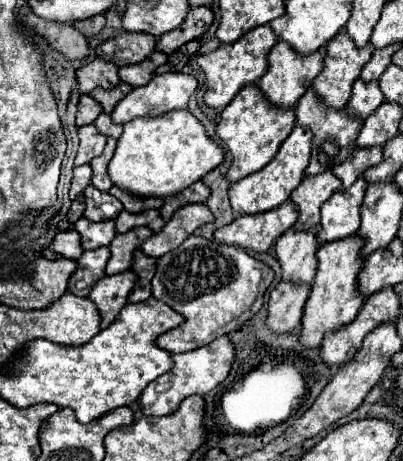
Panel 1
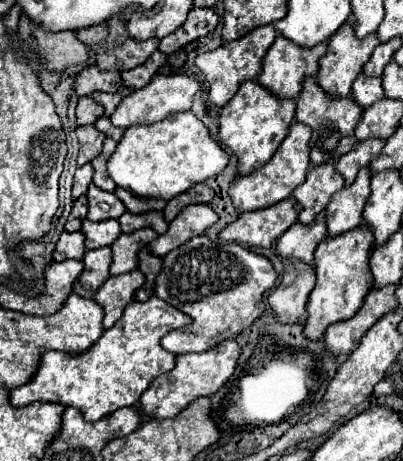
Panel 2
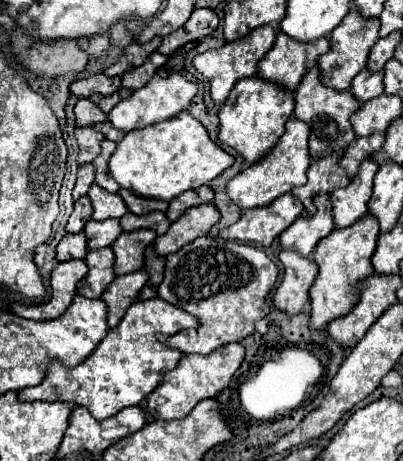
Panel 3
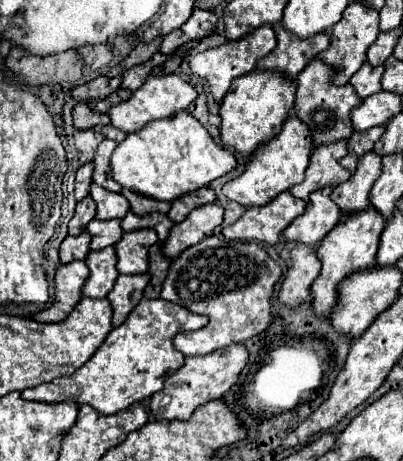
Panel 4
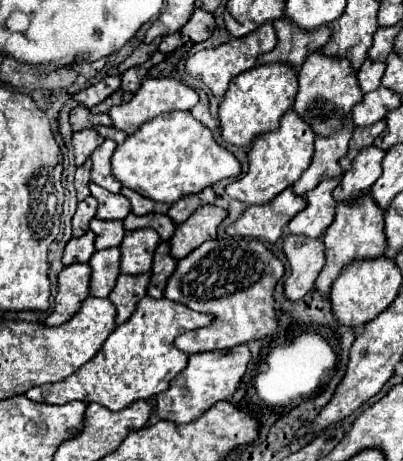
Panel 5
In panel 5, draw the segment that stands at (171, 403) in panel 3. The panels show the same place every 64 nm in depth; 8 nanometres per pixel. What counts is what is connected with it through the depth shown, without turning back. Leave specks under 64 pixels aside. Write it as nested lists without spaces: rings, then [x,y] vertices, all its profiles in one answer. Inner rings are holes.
[[[236,346],[228,352],[200,352],[188,358],[188,366],[170,382],[166,392],[156,396],[156,412],[160,418],[170,420],[174,424],[184,424],[196,420],[200,414],[208,412],[216,402],[230,400],[236,392],[246,366],[250,362],[248,346]]]

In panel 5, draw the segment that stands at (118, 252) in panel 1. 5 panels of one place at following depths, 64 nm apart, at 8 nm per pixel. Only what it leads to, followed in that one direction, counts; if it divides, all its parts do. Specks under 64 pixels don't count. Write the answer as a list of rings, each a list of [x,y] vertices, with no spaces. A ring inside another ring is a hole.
[[[152,228],[126,232],[126,236],[120,244],[120,252],[122,252],[120,272],[122,274],[150,272],[152,256],[154,256],[158,242],[160,242],[160,236]]]

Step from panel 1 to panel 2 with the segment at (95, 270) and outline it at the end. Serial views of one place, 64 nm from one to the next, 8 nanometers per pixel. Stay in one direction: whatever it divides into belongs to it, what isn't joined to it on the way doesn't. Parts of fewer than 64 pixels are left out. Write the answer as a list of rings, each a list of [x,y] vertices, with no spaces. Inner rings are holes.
[[[98,248],[98,250],[88,250],[84,254],[84,272],[80,278],[74,282],[74,294],[82,298],[94,298],[94,292],[110,278],[110,264],[112,264],[112,250]]]

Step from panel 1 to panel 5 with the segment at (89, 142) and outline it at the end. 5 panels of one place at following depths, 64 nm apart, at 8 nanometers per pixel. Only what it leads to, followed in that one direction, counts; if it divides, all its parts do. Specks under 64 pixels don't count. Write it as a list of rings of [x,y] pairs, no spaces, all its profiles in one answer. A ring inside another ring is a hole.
[[[82,130],[82,132],[74,132],[72,136],[72,148],[74,148],[74,160],[76,166],[82,166],[90,154],[104,142],[104,138],[98,136],[96,130]]]

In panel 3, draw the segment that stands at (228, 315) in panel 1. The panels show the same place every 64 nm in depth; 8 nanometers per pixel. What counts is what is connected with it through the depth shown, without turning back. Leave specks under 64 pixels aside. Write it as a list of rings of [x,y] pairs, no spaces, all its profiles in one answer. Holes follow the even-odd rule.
[[[196,238],[176,254],[166,256],[164,280],[158,294],[162,300],[196,316],[200,328],[168,336],[164,344],[178,348],[184,354],[210,354],[224,344],[244,340],[254,332],[254,324],[270,312],[266,298],[276,284],[278,274],[278,266],[260,248],[226,242],[222,238]]]

